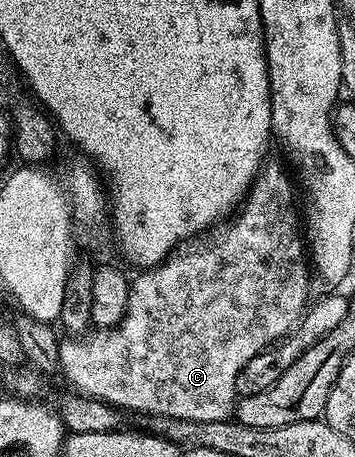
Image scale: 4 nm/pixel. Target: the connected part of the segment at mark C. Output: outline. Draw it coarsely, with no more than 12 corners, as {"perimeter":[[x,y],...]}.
{"perimeter":[[294,180],[132,276],[69,343],[76,394],[223,421],[301,322]]}

